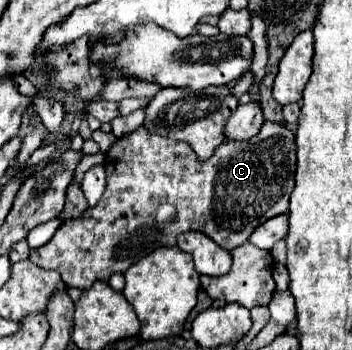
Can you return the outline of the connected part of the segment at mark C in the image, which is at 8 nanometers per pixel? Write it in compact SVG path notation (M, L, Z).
M265 122L259 130L257 136L253 136L251 140L245 140L245 142L225 142L221 146L215 148L215 154L205 160L205 162L197 162L195 156L193 156L193 150L187 146L187 144L181 144L177 140L171 140L171 138L161 138L157 134L151 134L147 132L143 126L133 132L133 134L127 134L123 138L119 138L111 148L109 152L105 154L105 172L107 172L107 188L105 188L105 194L101 196L101 200L97 202L97 206L93 208L87 208L85 210L85 216L81 220L67 220L59 226L59 230L55 232L55 236L49 240L49 244L37 248L37 250L31 250L31 256L29 260L33 264L37 264L39 268L45 268L45 270L55 270L61 274L61 280L67 284L67 286L73 286L73 288L79 288L79 290L89 290L97 280L101 282L107 282L115 272L117 274L125 274L131 264L135 264L139 258L151 254L155 248L161 248L161 246L177 246L177 236L181 232L189 232L189 230L197 230L197 232L203 232L205 236L209 236L211 240L215 240L221 248L225 250L233 250L237 248L239 244L247 242L247 238L251 236L251 232L267 222L269 218L273 216L279 216L279 214L285 214L289 210L289 196L293 192L293 172L295 172L295 132L289 130L287 126L283 124L275 124L275 122Z

